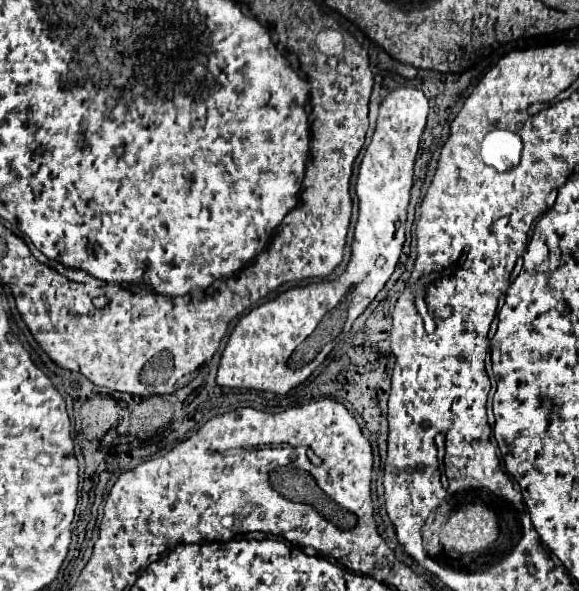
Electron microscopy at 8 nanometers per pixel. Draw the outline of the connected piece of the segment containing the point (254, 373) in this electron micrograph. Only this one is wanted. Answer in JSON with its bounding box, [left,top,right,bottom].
[216,87,428,393]

